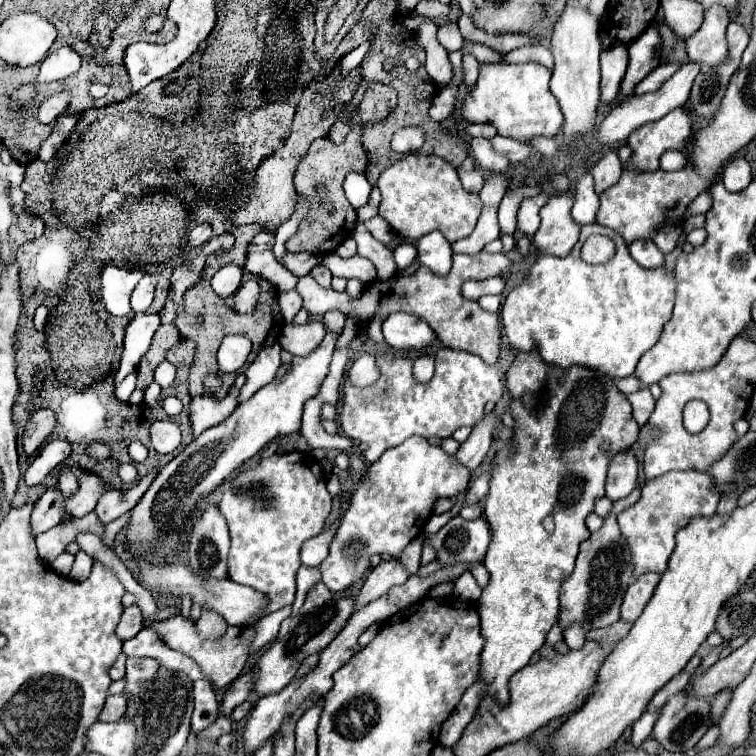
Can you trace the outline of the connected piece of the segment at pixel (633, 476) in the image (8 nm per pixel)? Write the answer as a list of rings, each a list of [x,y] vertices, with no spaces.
[[[631,450],[619,452],[611,458],[609,464],[609,476],[607,476],[607,498],[609,500],[619,500],[625,498],[633,492],[637,486],[637,460]]]

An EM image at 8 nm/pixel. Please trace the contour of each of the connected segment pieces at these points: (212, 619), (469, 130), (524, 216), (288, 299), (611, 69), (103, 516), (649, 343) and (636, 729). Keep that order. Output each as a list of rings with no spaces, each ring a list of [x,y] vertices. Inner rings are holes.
[[[203,606],[201,618],[195,622],[195,628],[197,628],[199,636],[215,640],[215,638],[223,636],[223,632],[227,630],[227,622],[225,622],[223,616],[219,616],[217,612],[213,612],[213,610],[209,610],[209,608]]]
[[[467,124],[463,130],[467,136],[481,136],[481,138],[493,138],[497,130],[491,124]]]
[[[539,194],[539,196],[531,196],[531,198],[523,198],[517,220],[519,220],[519,230],[525,232],[527,236],[533,236],[539,228],[539,210],[547,204],[549,194]]]
[[[291,290],[291,292],[281,292],[279,294],[280,314],[285,322],[291,322],[295,314],[301,310],[301,296]]]
[[[615,44],[615,48],[605,48],[601,52],[601,96],[603,104],[609,104],[617,92],[619,84],[625,76],[629,56],[627,44]]]
[[[157,470],[149,472],[149,474],[143,476],[141,482],[139,482],[137,486],[133,486],[131,490],[125,490],[125,492],[121,492],[121,490],[107,490],[107,492],[99,498],[99,504],[97,504],[97,508],[95,508],[95,512],[99,514],[99,520],[101,520],[103,524],[109,524],[109,522],[113,522],[115,518],[119,518],[121,514],[133,510],[133,506],[135,506],[135,504],[141,500],[141,496],[147,492],[147,488],[149,488],[149,484],[153,482],[155,474],[157,474]]]
[[[587,224],[581,228],[579,242],[565,258],[539,254],[529,274],[507,294],[501,306],[501,322],[509,344],[517,350],[529,352],[531,348],[539,348],[543,360],[549,364],[557,364],[561,368],[581,364],[611,374],[615,378],[625,378],[635,372],[635,364],[641,360],[643,352],[651,350],[657,344],[663,324],[671,318],[673,304],[675,304],[673,272],[667,272],[663,266],[655,270],[641,268],[637,262],[633,262],[627,244],[615,230],[609,230],[607,226],[599,224]],[[591,234],[605,234],[615,242],[615,256],[609,262],[587,264],[581,258],[581,246],[585,238]]]
[[[645,712],[635,724],[633,724],[633,734],[631,734],[631,744],[635,750],[641,748],[641,744],[651,736],[651,730],[653,730],[653,724],[657,720],[659,712]]]

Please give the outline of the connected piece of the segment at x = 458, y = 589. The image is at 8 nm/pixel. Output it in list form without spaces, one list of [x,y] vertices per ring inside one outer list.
[[[469,570],[463,572],[463,574],[457,578],[455,588],[453,588],[453,594],[455,594],[457,598],[465,600],[465,602],[477,602],[479,596],[481,596],[481,592],[483,592],[483,590],[477,586],[477,582],[475,582],[475,578],[473,578],[473,574],[471,574]]]

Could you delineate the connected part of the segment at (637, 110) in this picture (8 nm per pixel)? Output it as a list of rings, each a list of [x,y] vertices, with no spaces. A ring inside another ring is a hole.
[[[687,62],[687,64],[683,64],[659,90],[647,92],[647,94],[641,94],[641,96],[631,96],[631,98],[623,100],[623,102],[621,102],[619,106],[615,106],[615,108],[611,110],[611,114],[601,122],[595,140],[597,140],[597,142],[603,142],[603,144],[627,140],[629,134],[631,134],[635,128],[639,128],[639,126],[643,126],[643,124],[647,124],[647,122],[659,120],[659,118],[663,118],[667,112],[671,112],[673,108],[683,106],[683,104],[687,102],[687,98],[689,98],[691,84],[693,84],[695,76],[699,74],[699,68],[701,68],[701,64],[697,64],[697,62]]]

